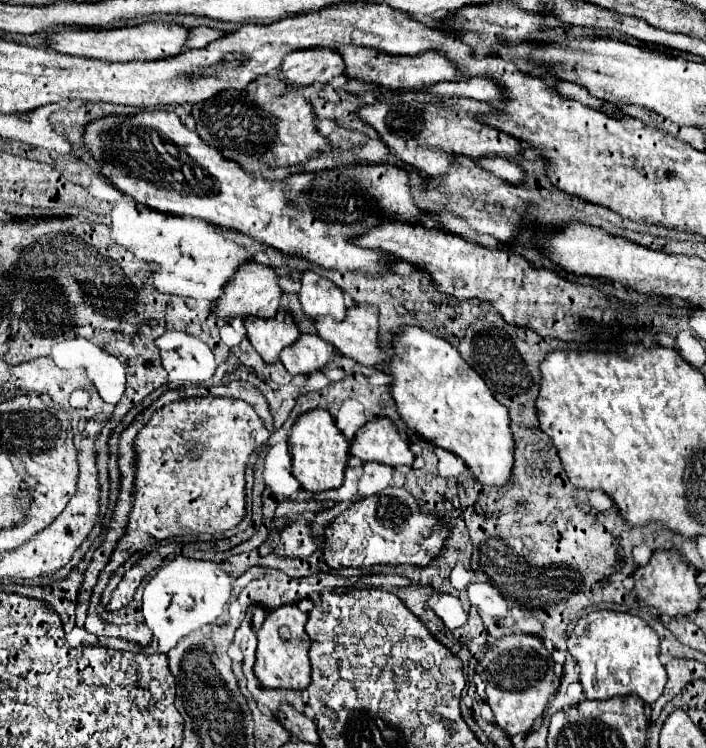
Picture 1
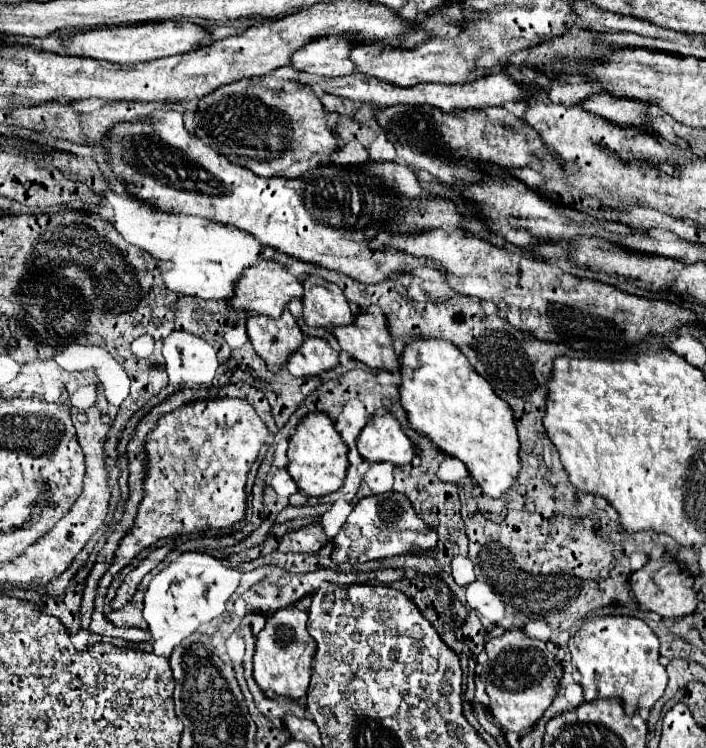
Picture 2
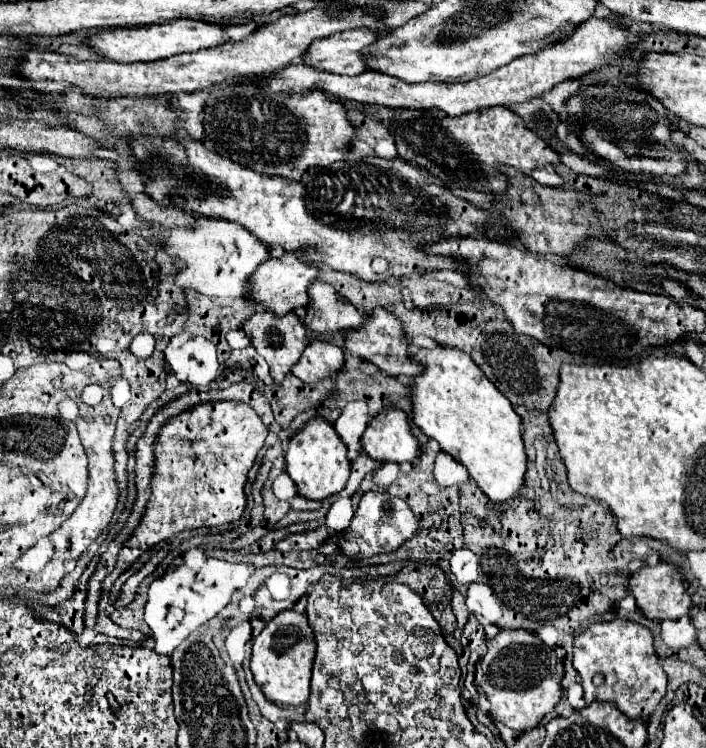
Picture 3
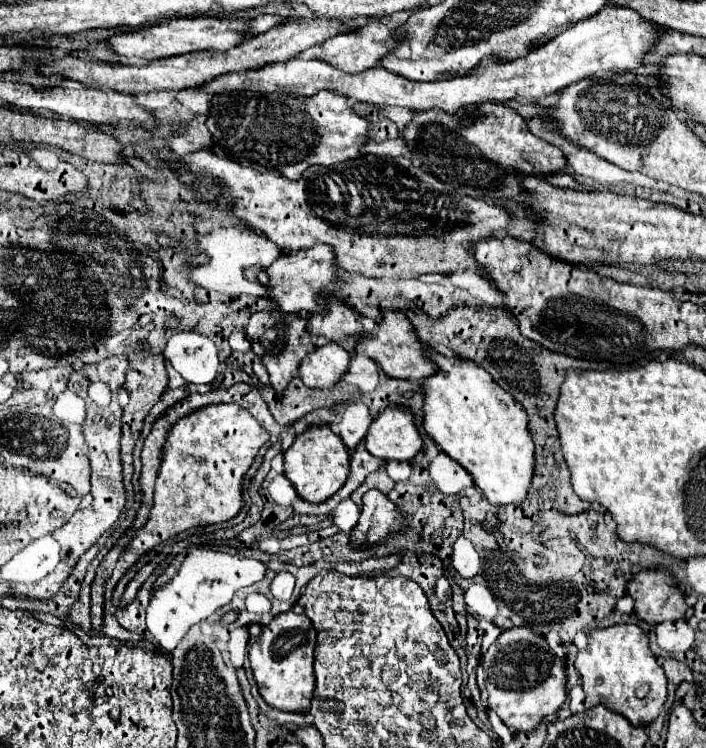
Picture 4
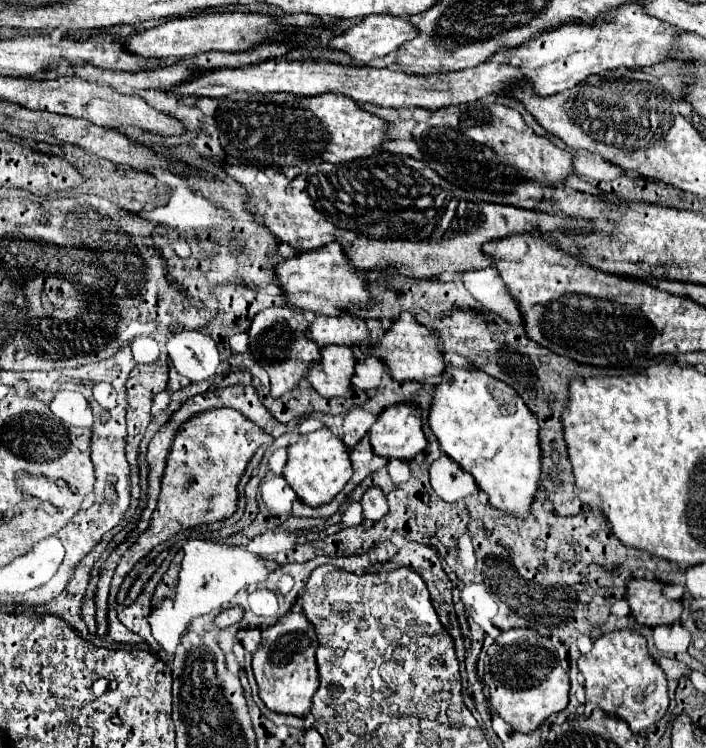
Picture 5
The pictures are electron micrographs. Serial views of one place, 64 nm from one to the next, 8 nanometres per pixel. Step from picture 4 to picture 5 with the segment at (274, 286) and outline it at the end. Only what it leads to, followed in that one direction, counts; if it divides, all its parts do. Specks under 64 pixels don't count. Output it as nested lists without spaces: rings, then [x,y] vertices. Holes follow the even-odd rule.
[[[330,242],[318,250],[310,252],[298,252],[296,258],[282,260],[274,268],[280,288],[286,296],[286,300],[300,310],[312,310],[324,316],[340,316],[342,312],[348,312],[350,306],[368,306],[370,290],[368,290],[368,274],[354,270],[348,264],[348,258],[344,256],[340,244]]]

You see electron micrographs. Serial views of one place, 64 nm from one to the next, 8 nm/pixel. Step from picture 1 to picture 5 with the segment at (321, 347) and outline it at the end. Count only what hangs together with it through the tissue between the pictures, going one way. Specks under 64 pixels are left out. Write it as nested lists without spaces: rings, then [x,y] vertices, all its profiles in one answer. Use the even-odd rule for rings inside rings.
[[[324,346],[320,348],[320,360],[310,366],[306,380],[322,396],[344,396],[350,388],[354,364],[356,360],[348,346]]]

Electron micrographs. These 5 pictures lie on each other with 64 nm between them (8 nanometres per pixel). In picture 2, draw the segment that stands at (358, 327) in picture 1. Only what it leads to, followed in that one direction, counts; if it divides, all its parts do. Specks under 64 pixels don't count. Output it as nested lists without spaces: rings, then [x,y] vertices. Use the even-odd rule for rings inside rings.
[[[366,306],[362,308],[356,316],[354,322],[348,326],[338,326],[338,328],[328,328],[328,332],[338,340],[340,348],[348,352],[354,360],[366,364],[368,368],[382,368],[382,370],[398,370],[398,358],[390,340],[390,334],[386,330],[386,320],[384,314],[378,306]]]

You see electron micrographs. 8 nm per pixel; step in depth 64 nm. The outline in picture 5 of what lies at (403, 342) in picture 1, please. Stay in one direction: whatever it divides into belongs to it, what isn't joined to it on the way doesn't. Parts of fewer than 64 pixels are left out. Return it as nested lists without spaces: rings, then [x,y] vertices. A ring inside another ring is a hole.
[[[452,364],[446,366],[442,374],[442,382],[436,384],[428,414],[428,426],[440,442],[442,452],[458,462],[466,472],[470,472],[476,484],[486,492],[488,502],[504,512],[526,516],[530,512],[530,504],[534,500],[538,480],[540,480],[540,446],[538,446],[538,424],[536,416],[528,410],[524,400],[512,392],[504,382],[488,376],[484,370],[476,368],[456,368]]]

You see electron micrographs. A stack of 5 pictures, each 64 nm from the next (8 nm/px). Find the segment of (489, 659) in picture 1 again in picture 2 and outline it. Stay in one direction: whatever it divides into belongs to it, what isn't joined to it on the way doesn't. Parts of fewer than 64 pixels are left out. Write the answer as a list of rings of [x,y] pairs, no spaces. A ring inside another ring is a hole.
[[[508,630],[502,636],[498,636],[486,644],[486,658],[488,660],[480,666],[478,676],[486,684],[486,694],[490,696],[490,712],[496,716],[496,720],[500,722],[500,726],[504,730],[520,732],[520,730],[532,728],[556,696],[558,678],[556,678],[554,654],[546,650],[546,644],[542,640],[530,638],[522,630]]]

